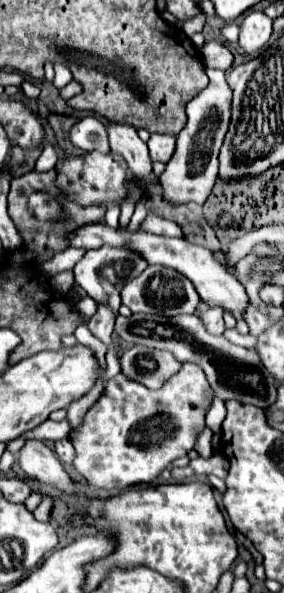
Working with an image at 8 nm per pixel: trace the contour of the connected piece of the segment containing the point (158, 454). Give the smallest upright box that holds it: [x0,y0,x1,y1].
[72,363,214,489]

